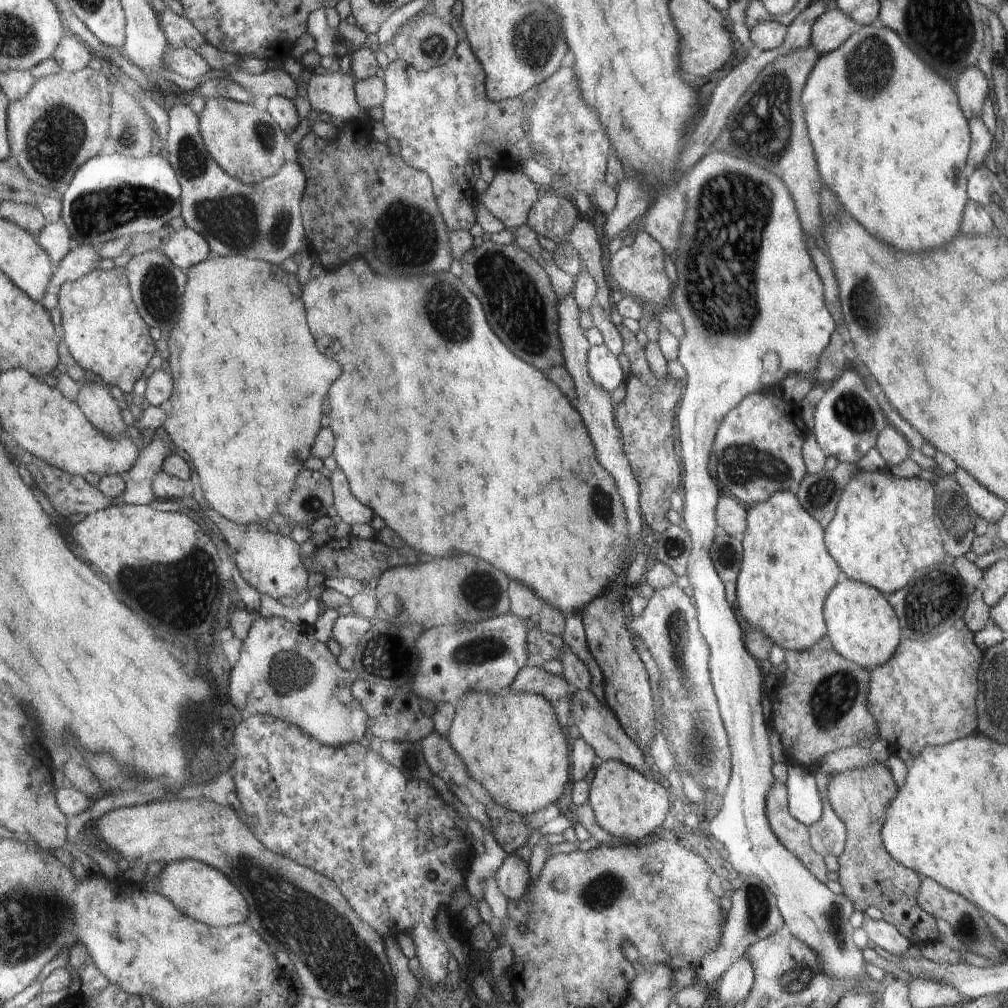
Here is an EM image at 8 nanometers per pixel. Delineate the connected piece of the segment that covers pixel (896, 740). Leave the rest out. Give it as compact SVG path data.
M953 626L927 641L902 639L896 656L870 672L867 704L878 724L879 736L886 740L892 754L897 755L904 748L912 756L918 756L924 746L942 746L950 740L970 736L976 730L976 676L982 668L983 656L984 650L975 643L973 632L968 628L956 630Z

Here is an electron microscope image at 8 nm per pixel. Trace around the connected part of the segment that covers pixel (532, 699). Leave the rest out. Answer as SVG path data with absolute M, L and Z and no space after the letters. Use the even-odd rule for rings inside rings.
M470 691L454 705L455 715L447 738L465 764L468 760L466 766L472 778L488 790L496 804L528 815L564 796L570 778L568 744L558 726L558 716L546 698L521 692L492 696Z

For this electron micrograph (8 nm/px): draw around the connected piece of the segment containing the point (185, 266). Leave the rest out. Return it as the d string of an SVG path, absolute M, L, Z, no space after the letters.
M190 226L167 236L165 253L182 270L190 270L208 260L213 252L207 237Z

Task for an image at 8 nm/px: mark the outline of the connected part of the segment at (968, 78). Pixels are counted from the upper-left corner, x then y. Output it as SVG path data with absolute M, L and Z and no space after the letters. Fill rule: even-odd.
M972 66L961 72L954 81L954 86L957 88L959 102L968 120L980 118L982 105L991 87L989 78L977 66Z

